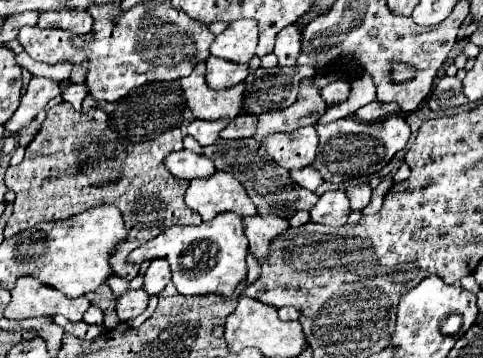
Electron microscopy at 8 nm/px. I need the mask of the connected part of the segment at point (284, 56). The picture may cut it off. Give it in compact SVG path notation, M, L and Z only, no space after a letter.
M292 24L292 26L286 26L284 30L280 30L280 34L276 36L274 54L278 56L280 66L294 66L294 62L300 54L300 28L298 28L298 24Z

